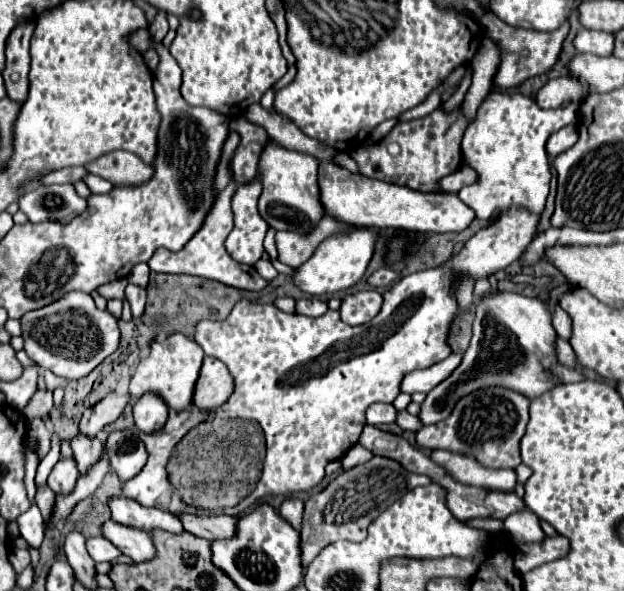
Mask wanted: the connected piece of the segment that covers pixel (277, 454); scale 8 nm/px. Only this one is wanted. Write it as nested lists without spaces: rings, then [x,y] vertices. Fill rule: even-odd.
[[[513,208],[513,212],[505,212],[505,216],[497,218],[491,226],[481,228],[471,240],[465,242],[459,254],[453,254],[443,264],[409,274],[401,278],[397,284],[393,284],[385,294],[385,302],[381,312],[363,326],[349,328],[347,324],[341,324],[339,312],[329,310],[327,314],[319,318],[309,318],[301,314],[285,314],[273,304],[257,304],[249,300],[241,300],[235,304],[231,314],[221,320],[203,320],[197,324],[195,342],[203,348],[207,356],[215,356],[221,362],[227,364],[229,372],[235,378],[235,392],[231,398],[219,406],[217,410],[209,412],[197,410],[195,406],[189,412],[169,412],[169,420],[163,428],[163,432],[155,434],[143,434],[139,432],[141,440],[147,446],[149,460],[145,468],[127,480],[123,484],[123,496],[131,498],[143,506],[153,506],[167,510],[175,516],[181,514],[195,514],[197,508],[189,508],[181,504],[181,498],[177,492],[173,492],[167,476],[165,476],[165,460],[169,460],[173,452],[173,444],[181,440],[183,432],[189,432],[191,426],[197,426],[201,420],[209,420],[213,416],[241,416],[249,420],[257,420],[263,426],[265,440],[267,440],[267,458],[265,468],[261,474],[261,480],[257,482],[257,488],[253,494],[249,494],[249,500],[243,500],[241,506],[229,508],[229,510],[217,510],[217,514],[247,514],[257,502],[261,502],[265,496],[291,496],[297,492],[309,492],[313,490],[325,476],[325,466],[333,460],[343,458],[343,454],[357,444],[361,430],[365,426],[365,410],[373,402],[393,402],[401,392],[401,380],[405,374],[417,370],[417,368],[429,368],[441,360],[445,360],[453,350],[447,342],[449,338],[449,326],[459,312],[459,304],[455,298],[455,288],[459,280],[483,280],[495,274],[497,270],[505,270],[511,262],[519,260],[527,244],[531,242],[535,228],[537,228],[539,216],[529,216],[527,212],[521,212],[521,208]]]

